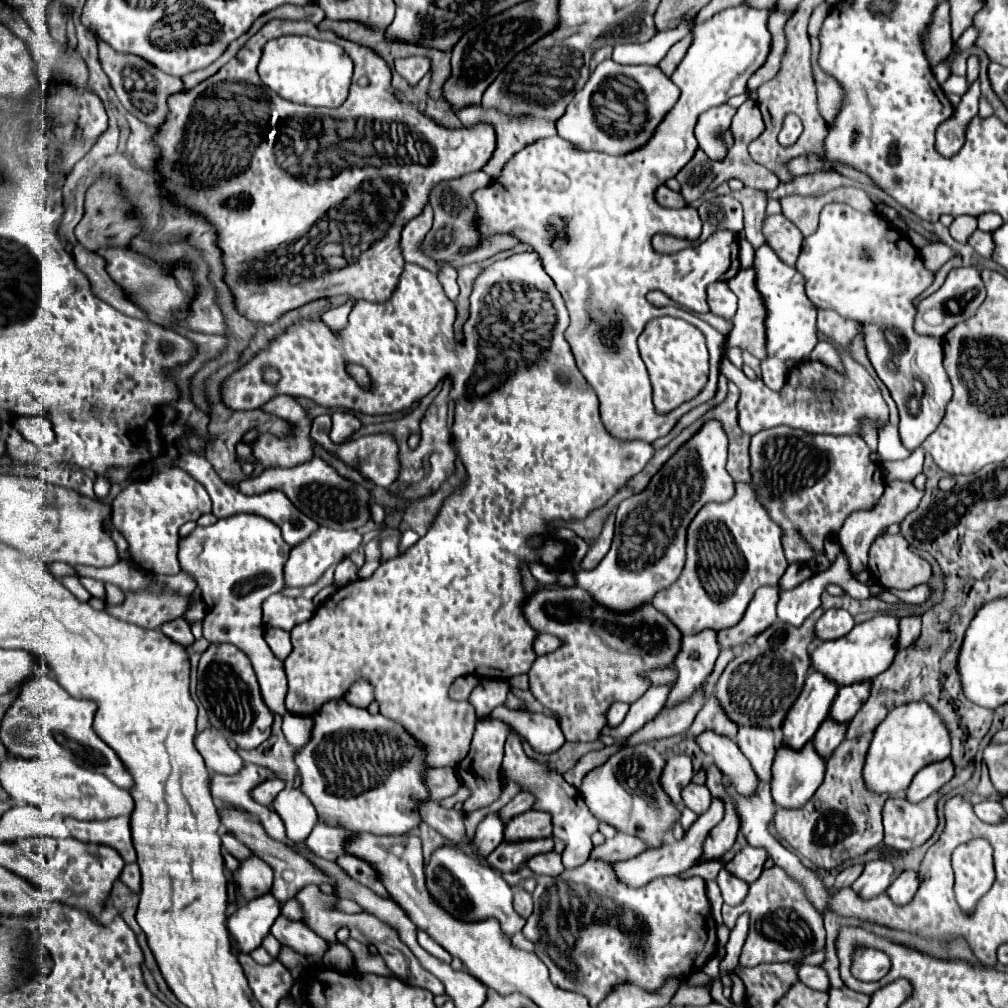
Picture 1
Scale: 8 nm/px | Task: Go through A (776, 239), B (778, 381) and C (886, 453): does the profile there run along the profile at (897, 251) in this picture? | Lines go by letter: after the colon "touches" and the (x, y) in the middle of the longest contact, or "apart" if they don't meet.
A: touches (799, 252)
B: touches (804, 288)
C: touches (901, 441)

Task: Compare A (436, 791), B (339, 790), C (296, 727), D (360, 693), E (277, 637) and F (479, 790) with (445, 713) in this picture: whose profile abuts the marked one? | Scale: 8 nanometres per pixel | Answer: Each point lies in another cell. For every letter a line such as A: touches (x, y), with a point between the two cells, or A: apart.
A: touches (435, 766)
B: touches (404, 728)
C: touches (296, 714)
D: touches (368, 681)
E: touches (291, 644)
F: touches (470, 744)

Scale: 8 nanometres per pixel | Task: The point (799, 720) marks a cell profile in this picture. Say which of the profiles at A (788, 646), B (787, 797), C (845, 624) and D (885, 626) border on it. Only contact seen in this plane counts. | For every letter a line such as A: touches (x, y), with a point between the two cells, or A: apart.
A: touches (796, 698)
B: touches (795, 747)
C: apart
D: touches (826, 676)

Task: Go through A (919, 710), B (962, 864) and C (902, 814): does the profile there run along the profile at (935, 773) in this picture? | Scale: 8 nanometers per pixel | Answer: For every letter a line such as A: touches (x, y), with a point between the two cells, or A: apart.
A: touches (921, 769)
B: apart
C: touches (920, 800)

